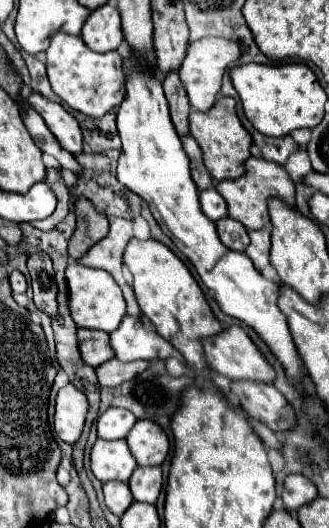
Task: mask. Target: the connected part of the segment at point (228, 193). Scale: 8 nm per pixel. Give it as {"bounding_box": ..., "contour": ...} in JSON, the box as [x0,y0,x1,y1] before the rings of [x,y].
{"bounding_box":[214,158,294,230],"contour":[[[248,158],[244,162],[244,174],[236,180],[220,180],[214,184],[214,188],[222,194],[222,198],[228,204],[228,216],[244,224],[248,230],[258,230],[268,220],[268,206],[266,200],[270,196],[278,196],[284,202],[294,206],[294,182],[284,166],[276,162],[268,162],[262,158]]]}

